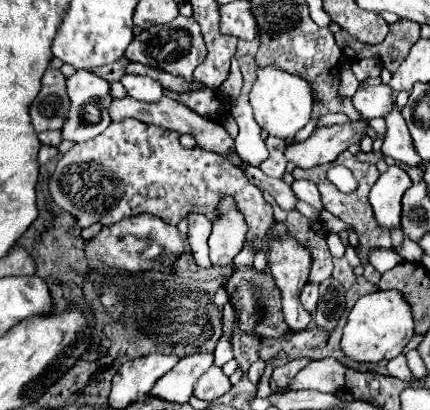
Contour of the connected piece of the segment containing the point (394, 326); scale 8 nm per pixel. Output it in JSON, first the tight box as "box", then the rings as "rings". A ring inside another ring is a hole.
{"box":[342,290,414,362],"rings":[[[376,290],[354,304],[342,334],[342,350],[358,362],[378,362],[398,356],[414,336],[414,318],[408,300],[398,290]]]}

